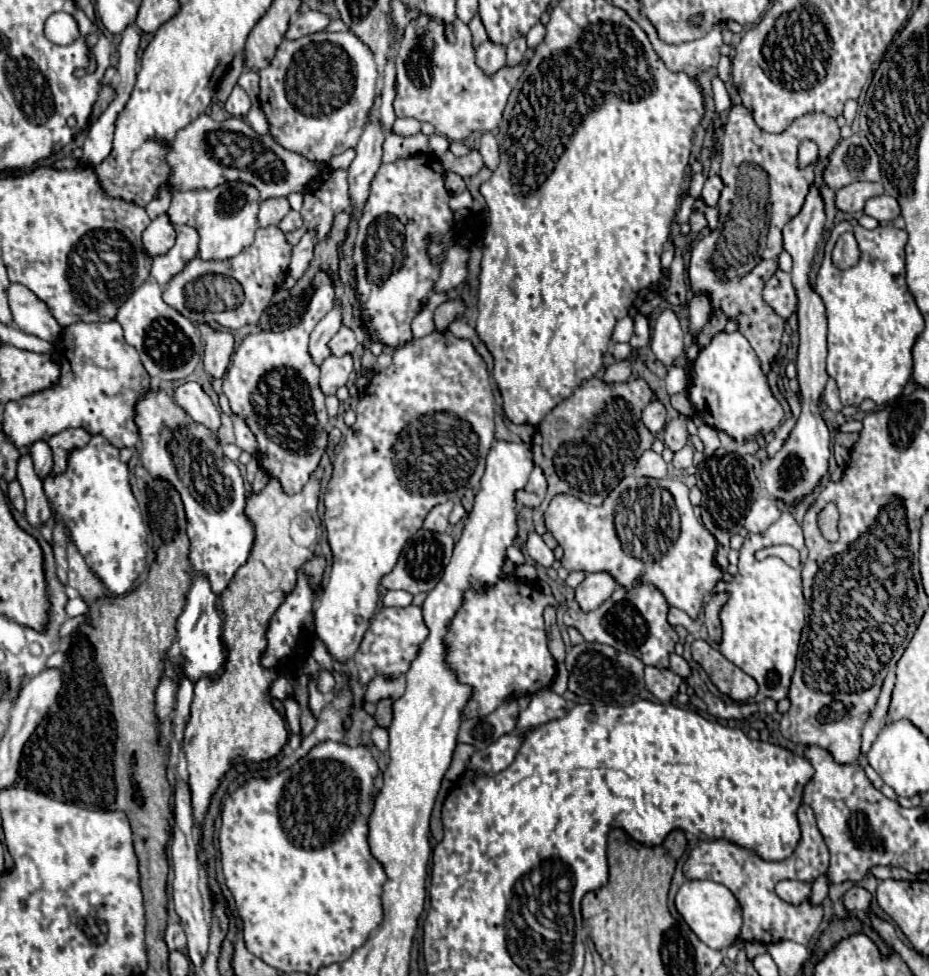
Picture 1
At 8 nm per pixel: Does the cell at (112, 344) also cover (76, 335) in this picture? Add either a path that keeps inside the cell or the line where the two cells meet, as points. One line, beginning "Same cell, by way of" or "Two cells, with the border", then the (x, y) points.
Same cell, by way of (94, 335)

